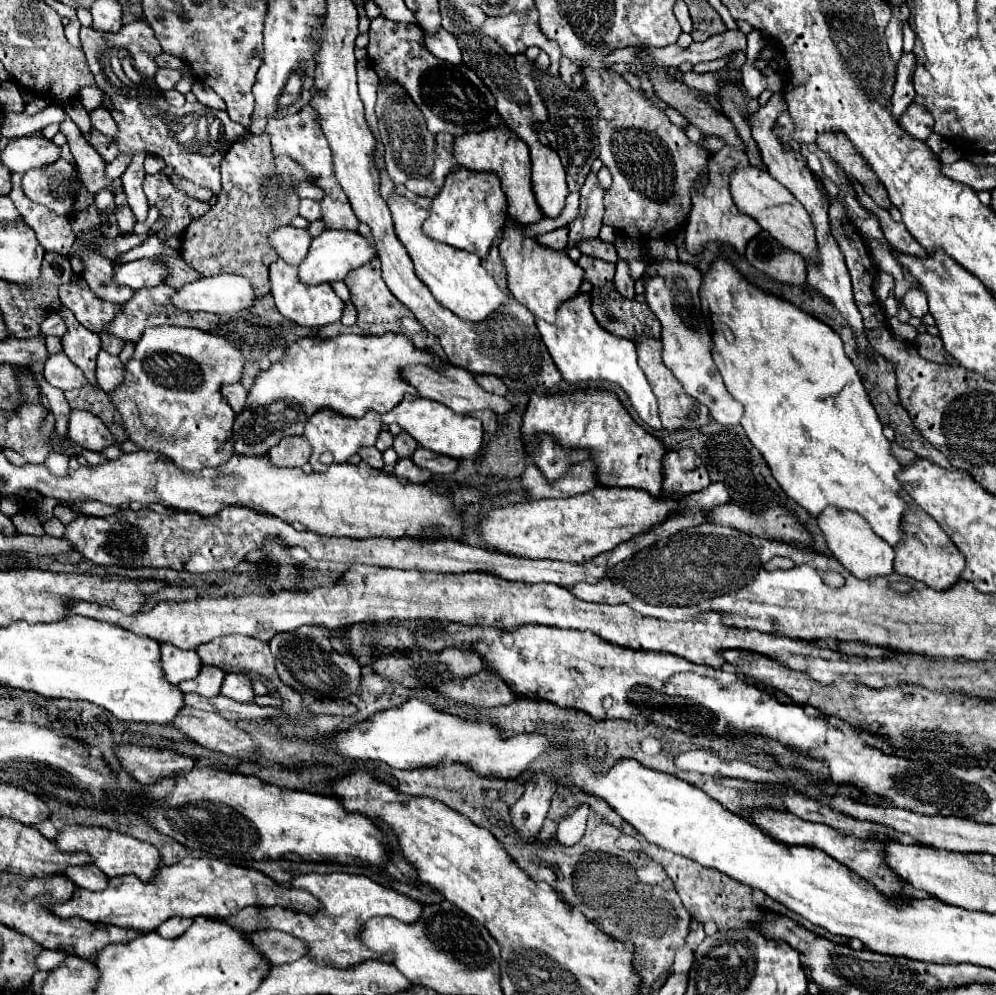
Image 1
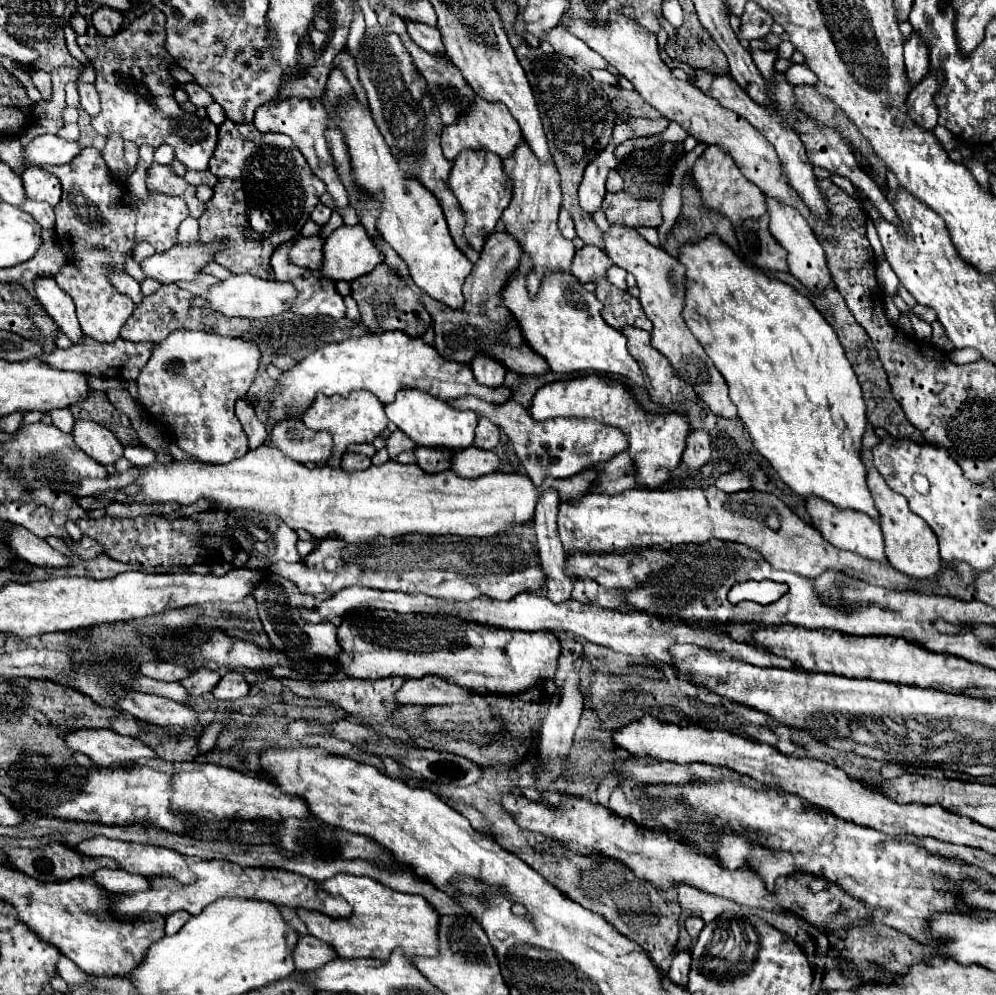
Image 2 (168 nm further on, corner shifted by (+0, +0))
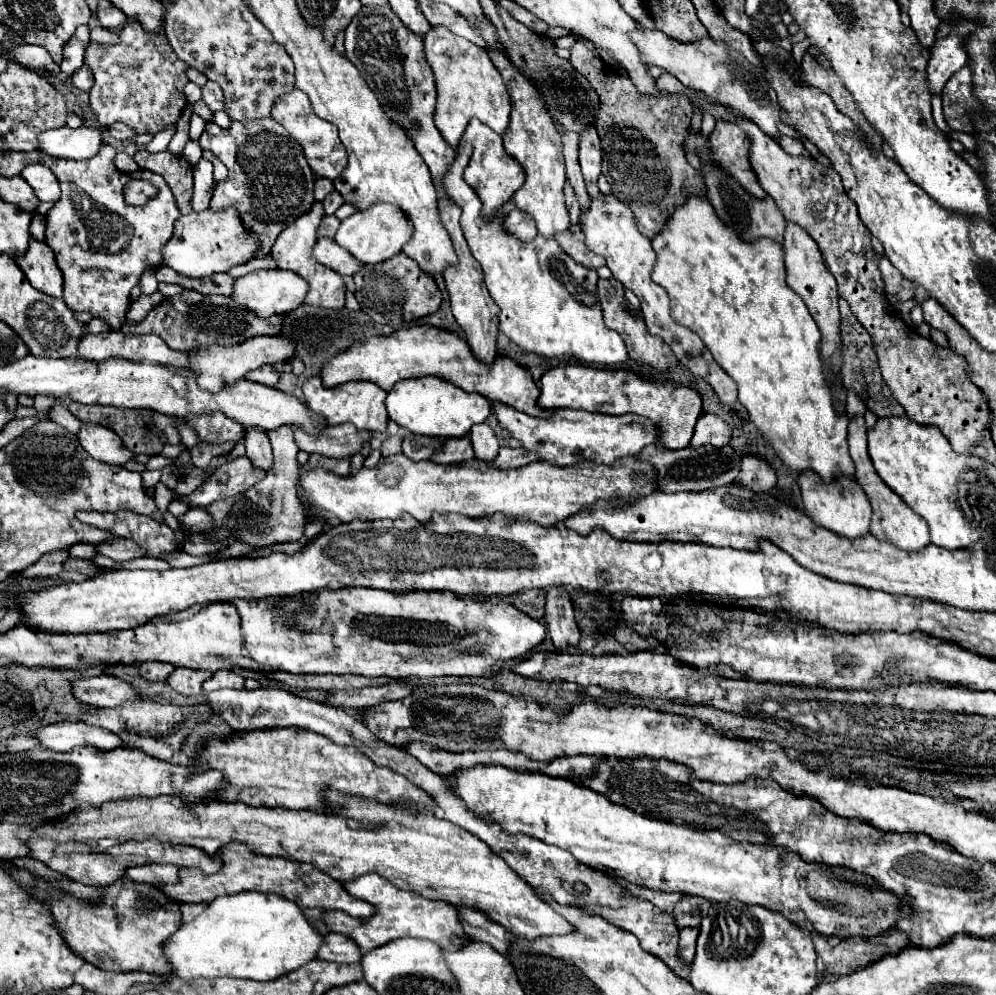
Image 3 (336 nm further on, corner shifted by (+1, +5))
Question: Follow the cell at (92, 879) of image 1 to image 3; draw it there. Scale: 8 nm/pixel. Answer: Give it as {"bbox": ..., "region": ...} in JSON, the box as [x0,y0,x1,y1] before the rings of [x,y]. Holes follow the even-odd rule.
{"bbox":[126,865,180,885],"region":[[[140,865],[140,867],[130,867],[126,871],[126,877],[130,877],[132,881],[138,883],[148,883],[148,885],[170,885],[170,883],[178,883],[180,867],[176,865]]]}

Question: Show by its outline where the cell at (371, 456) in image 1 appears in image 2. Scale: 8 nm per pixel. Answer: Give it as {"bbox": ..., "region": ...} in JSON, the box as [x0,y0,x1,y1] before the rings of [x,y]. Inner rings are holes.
{"bbox":[341,452,371,470],"region":[[[347,452],[343,462],[341,462],[341,468],[345,470],[363,470],[363,468],[369,468],[371,466],[371,458],[369,456],[363,456],[363,454],[353,454],[353,452]]]}

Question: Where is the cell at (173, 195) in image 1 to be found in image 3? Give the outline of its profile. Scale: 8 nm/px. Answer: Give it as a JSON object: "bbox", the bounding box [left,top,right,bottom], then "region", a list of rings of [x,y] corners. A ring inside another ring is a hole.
{"bbox":[134,149,194,215],"region":[[[142,149],[134,155],[134,161],[140,165],[140,169],[156,171],[166,179],[182,215],[188,215],[192,211],[190,201],[194,191],[194,177],[192,177],[194,167],[182,155],[172,155],[170,151],[148,153]]]}

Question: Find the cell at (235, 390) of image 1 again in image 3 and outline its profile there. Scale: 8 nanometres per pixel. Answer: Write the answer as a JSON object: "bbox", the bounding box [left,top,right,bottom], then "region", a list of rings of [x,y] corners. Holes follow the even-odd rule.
{"bbox":[246,429,272,471],"region":[[[248,429],[246,431],[246,455],[250,457],[250,461],[264,469],[264,471],[270,471],[272,469],[272,449],[270,449],[270,441],[266,437],[264,431],[260,429]]]}

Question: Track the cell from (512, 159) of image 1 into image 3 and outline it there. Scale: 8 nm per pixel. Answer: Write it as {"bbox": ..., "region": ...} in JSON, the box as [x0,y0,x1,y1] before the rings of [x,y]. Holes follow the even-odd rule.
{"bbox":[424,27,510,147],"region":[[[430,27],[428,35],[424,35],[426,59],[436,77],[438,103],[436,103],[436,127],[450,147],[456,147],[468,121],[478,117],[496,133],[504,135],[510,121],[510,97],[504,87],[504,81],[498,69],[492,65],[488,53],[468,39],[462,39],[450,33],[444,27]]]}

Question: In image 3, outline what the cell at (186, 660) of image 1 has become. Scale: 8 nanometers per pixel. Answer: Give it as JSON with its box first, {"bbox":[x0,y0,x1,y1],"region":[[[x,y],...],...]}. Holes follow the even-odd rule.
{"bbox":[138,663,174,681],"region":[[[140,663],[138,665],[140,677],[148,681],[166,681],[168,675],[174,671],[174,665],[168,663]]]}

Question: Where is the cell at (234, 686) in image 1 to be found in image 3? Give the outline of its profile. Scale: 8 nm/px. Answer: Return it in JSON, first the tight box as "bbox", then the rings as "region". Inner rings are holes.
{"bbox":[204,671,244,691],"region":[[[216,671],[208,681],[204,681],[204,691],[216,691],[216,689],[244,689],[244,677],[240,677],[234,671]]]}

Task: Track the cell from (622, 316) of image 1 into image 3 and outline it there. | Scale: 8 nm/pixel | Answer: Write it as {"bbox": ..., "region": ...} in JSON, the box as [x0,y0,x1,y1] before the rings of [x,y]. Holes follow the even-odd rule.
{"bbox":[554,229,604,269],"region":[[[566,229],[562,233],[556,233],[554,239],[558,241],[558,245],[578,263],[598,269],[604,265],[604,259],[596,253],[592,253],[586,245],[584,245],[584,235],[582,233],[572,233],[572,229]]]}

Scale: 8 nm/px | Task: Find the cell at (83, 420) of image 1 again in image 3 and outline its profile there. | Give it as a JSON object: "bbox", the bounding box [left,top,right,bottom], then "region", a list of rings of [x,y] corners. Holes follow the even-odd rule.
{"bbox":[78,423,134,465],"region":[[[84,423],[78,431],[78,439],[80,445],[86,449],[86,453],[96,461],[108,465],[124,465],[134,459],[134,453],[108,427]]]}

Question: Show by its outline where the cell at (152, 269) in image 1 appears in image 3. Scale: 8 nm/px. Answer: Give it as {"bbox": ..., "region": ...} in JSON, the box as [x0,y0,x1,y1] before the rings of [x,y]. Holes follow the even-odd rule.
{"bbox":[164,207,260,279],"region":[[[228,207],[218,213],[212,213],[212,209],[206,209],[202,213],[182,215],[176,221],[174,235],[164,247],[164,261],[176,273],[182,273],[192,279],[200,279],[214,273],[226,273],[236,265],[248,263],[250,259],[254,259],[258,249],[260,249],[258,235],[250,233],[242,225],[236,209]]]}

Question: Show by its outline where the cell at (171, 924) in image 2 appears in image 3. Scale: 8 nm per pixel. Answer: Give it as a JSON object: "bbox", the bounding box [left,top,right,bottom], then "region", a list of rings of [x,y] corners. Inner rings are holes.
{"bbox":[180,903,204,923],"region":[[[182,903],[180,909],[182,909],[182,923],[188,923],[192,921],[194,917],[198,917],[202,911],[204,911],[204,903]]]}

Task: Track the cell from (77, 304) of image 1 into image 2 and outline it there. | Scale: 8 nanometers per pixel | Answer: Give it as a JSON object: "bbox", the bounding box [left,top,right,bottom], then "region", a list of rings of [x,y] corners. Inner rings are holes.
{"bbox":[45,148,189,342],"region":[[[83,148],[73,158],[73,162],[45,166],[45,170],[55,174],[63,186],[63,198],[55,208],[55,232],[57,236],[71,234],[61,238],[61,246],[65,246],[69,262],[65,264],[65,270],[57,274],[55,282],[73,298],[83,334],[95,338],[97,342],[115,342],[135,304],[129,296],[119,294],[111,286],[105,276],[105,268],[113,264],[115,268],[123,270],[125,256],[141,240],[153,244],[157,250],[175,246],[177,228],[189,216],[189,210],[181,198],[169,198],[165,194],[149,194],[147,202],[137,200],[123,184],[117,184],[109,178],[107,164],[95,148]]]}

